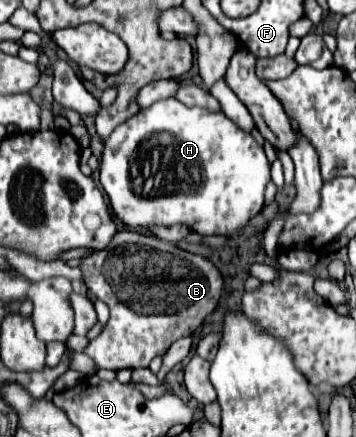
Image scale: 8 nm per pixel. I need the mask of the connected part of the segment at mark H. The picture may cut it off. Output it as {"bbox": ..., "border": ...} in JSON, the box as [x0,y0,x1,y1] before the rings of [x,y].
{"bbox":[99,98,271,234],"border":[[[177,98],[155,102],[115,128],[103,140],[99,172],[111,212],[125,226],[149,230],[153,226],[185,224],[197,234],[231,234],[241,230],[261,212],[265,184],[271,178],[267,156],[251,134],[235,126],[223,112],[189,108]]]}

